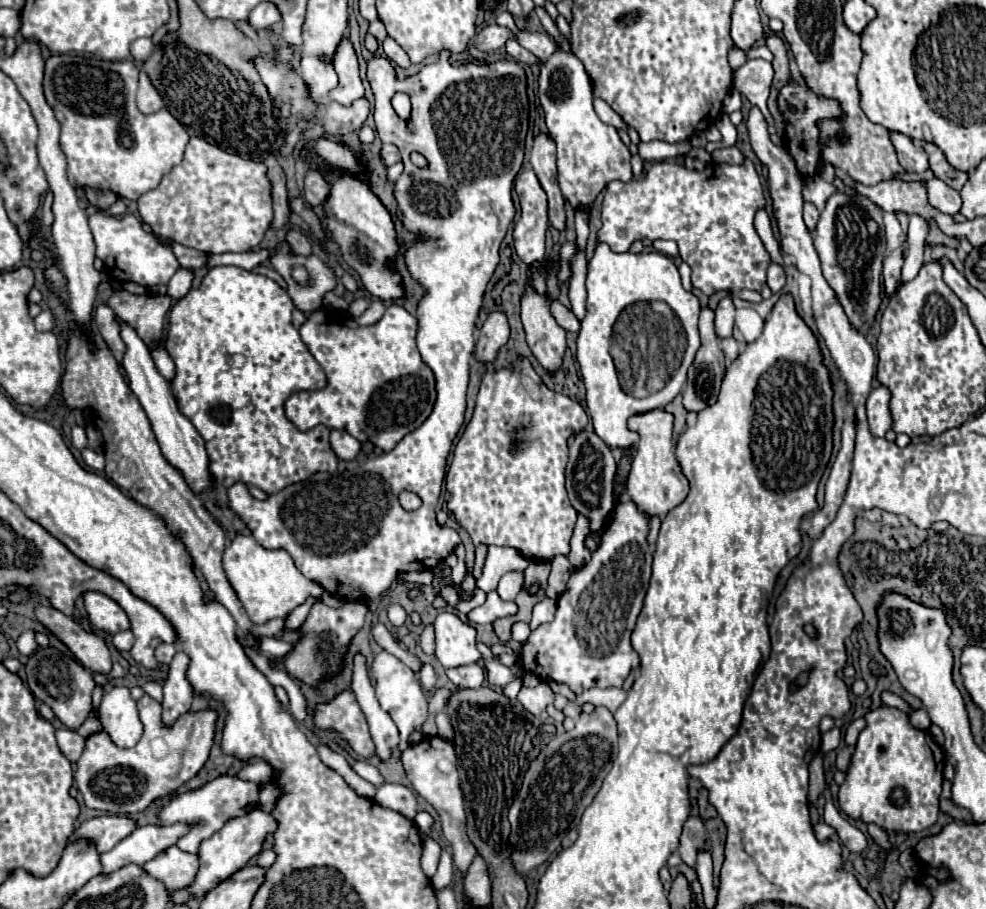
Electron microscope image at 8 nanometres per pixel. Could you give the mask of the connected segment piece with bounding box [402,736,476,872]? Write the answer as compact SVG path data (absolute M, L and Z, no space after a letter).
M426 736L418 744L410 744L404 750L402 764L404 764L404 772L406 772L406 778L410 780L412 788L424 800L428 800L436 808L436 812L440 814L443 835L446 836L446 840L448 840L452 848L454 864L462 872L466 872L470 862L472 862L472 858L476 856L476 848L474 848L474 844L470 844L470 838L466 836L464 796L462 796L462 788L460 788L458 770L456 770L454 746L448 740L442 740L440 736Z

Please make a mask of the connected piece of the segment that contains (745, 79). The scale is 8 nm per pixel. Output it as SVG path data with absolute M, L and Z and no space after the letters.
M760 58L758 60L746 60L734 72L734 88L740 94L744 94L750 100L750 104L754 104L754 106L758 106L762 110L762 114L768 120L768 130L772 142L776 145L781 145L776 129L772 126L772 116L770 116L768 106L766 106L770 86L772 86L772 78L774 78L774 70L772 70L770 62L760 60Z

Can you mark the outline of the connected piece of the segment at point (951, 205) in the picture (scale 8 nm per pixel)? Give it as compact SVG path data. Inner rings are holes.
M928 178L928 180L922 180L924 182L924 188L926 188L926 194L928 194L928 202L930 206L934 206L936 210L944 212L944 214L958 214L960 206L962 206L962 200L960 200L960 192L950 188L944 180L940 178Z

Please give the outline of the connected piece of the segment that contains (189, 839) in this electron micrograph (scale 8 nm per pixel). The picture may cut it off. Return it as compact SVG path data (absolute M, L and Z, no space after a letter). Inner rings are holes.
M220 776L220 778L204 784L198 790L190 790L190 792L176 796L168 806L164 806L160 810L158 824L160 826L170 826L176 822L186 824L190 830L186 836L182 836L176 842L176 846L184 852L196 854L200 842L204 838L210 838L214 832L218 832L230 818L244 816L250 810L254 810L258 806L258 792L260 792L260 786L254 782L246 782L246 780L240 780L236 776Z

